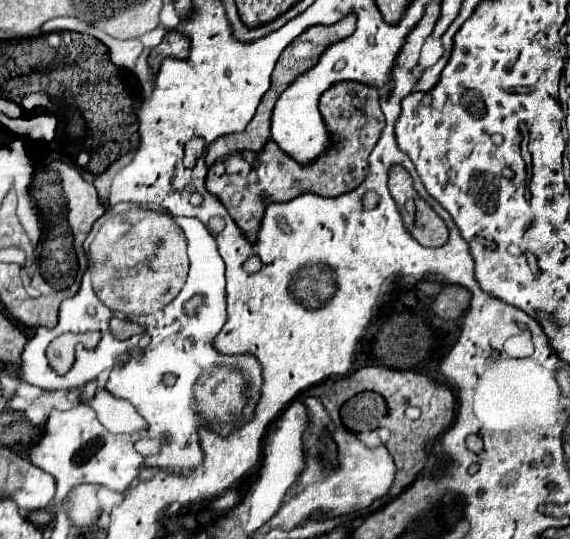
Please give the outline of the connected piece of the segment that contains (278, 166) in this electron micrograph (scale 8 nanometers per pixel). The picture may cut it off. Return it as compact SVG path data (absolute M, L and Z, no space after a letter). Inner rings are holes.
M340 82L340 84L332 86L320 98L320 112L324 116L328 130L334 134L334 140L336 140L336 144L330 152L326 152L316 162L302 166L302 164L294 162L292 158L288 158L288 154L282 152L276 142L268 142L264 146L264 150L260 154L256 154L258 166L256 166L256 162L250 162L252 172L246 178L228 176L224 164L216 162L208 170L206 190L224 204L224 208L228 210L232 220L238 224L242 234L248 238L248 242L254 244L268 204L288 202L304 192L334 198L334 196L354 190L366 178L366 174L368 174L366 158L370 156L370 152L372 152L374 144L378 142L378 136L384 128L384 114L380 110L378 100L380 100L380 96L378 96L376 88L370 88L370 86L364 86L358 82Z

